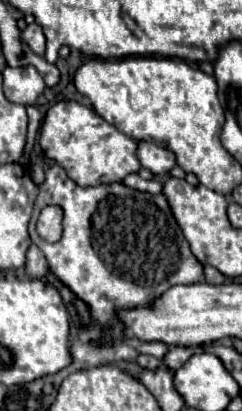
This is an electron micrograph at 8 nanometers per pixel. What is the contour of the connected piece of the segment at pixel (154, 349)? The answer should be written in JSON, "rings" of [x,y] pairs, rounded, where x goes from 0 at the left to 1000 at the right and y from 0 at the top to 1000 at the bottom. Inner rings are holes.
{"rings":[[[583,835],[583,839],[566,844],[566,854],[574,854],[574,859],[632,864],[632,869],[649,869],[657,878],[674,878],[698,849],[690,849],[690,844],[674,844],[674,835]]]}

